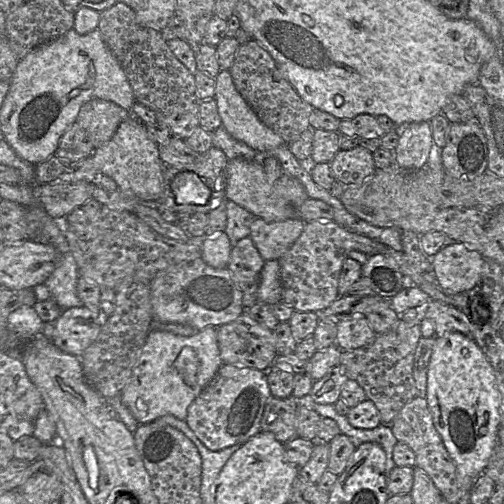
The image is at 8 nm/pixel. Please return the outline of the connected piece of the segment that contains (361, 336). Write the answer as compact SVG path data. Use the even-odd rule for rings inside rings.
M354 317L336 323L336 345L340 350L350 350L372 343L376 334L366 317Z

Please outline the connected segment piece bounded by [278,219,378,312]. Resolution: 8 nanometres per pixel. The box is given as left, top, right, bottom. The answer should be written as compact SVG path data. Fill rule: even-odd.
M318 219L306 222L293 245L278 259L282 285L281 301L295 311L315 312L336 300L338 278L343 261L351 250L367 255L376 252L375 241L337 224L334 220Z

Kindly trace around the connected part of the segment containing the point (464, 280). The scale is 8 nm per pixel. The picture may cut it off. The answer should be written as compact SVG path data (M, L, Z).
M461 242L442 247L432 257L432 267L440 286L453 292L467 292L479 281L484 258Z

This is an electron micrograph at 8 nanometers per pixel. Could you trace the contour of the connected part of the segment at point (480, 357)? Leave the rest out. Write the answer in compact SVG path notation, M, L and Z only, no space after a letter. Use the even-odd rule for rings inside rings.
M449 332L436 337L428 365L426 400L434 426L459 474L478 478L496 444L500 393L490 362L470 336Z

